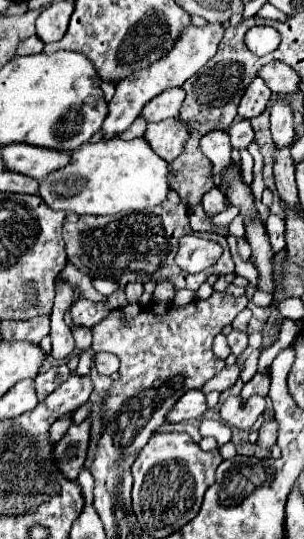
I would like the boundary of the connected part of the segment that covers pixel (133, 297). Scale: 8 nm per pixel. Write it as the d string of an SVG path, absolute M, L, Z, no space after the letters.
M127 283L125 285L125 295L129 303L139 303L139 297L143 293L143 285L141 283Z

